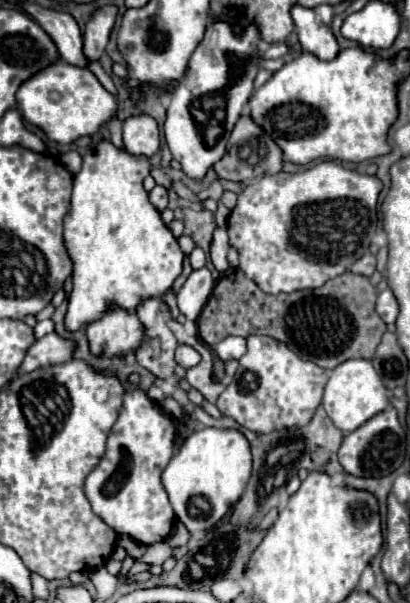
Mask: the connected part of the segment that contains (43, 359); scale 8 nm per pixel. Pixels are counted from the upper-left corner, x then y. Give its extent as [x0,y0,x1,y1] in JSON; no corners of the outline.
[18,332,72,374]

